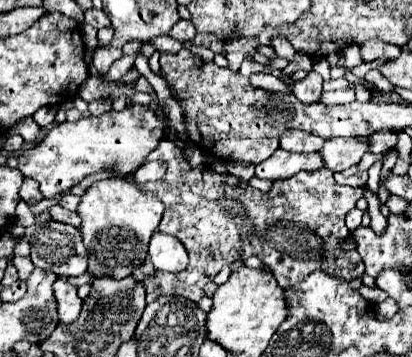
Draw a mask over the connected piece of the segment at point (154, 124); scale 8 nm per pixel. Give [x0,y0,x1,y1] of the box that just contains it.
[17,103,163,199]

